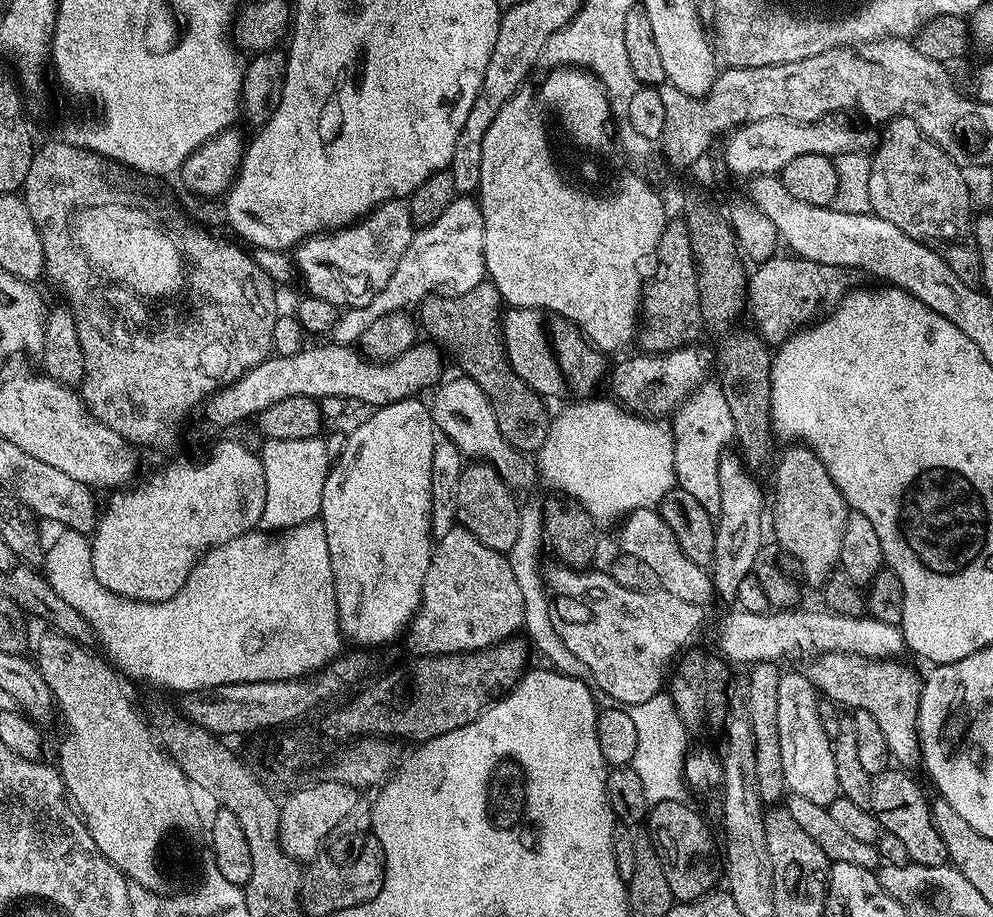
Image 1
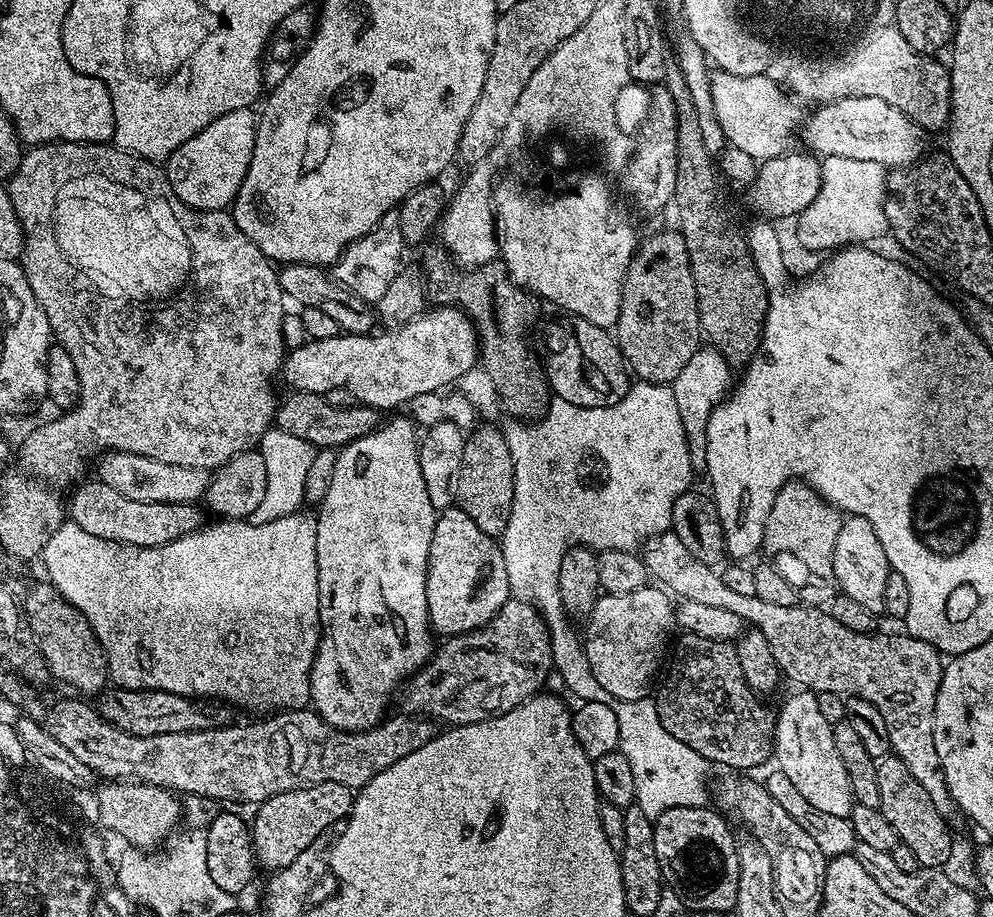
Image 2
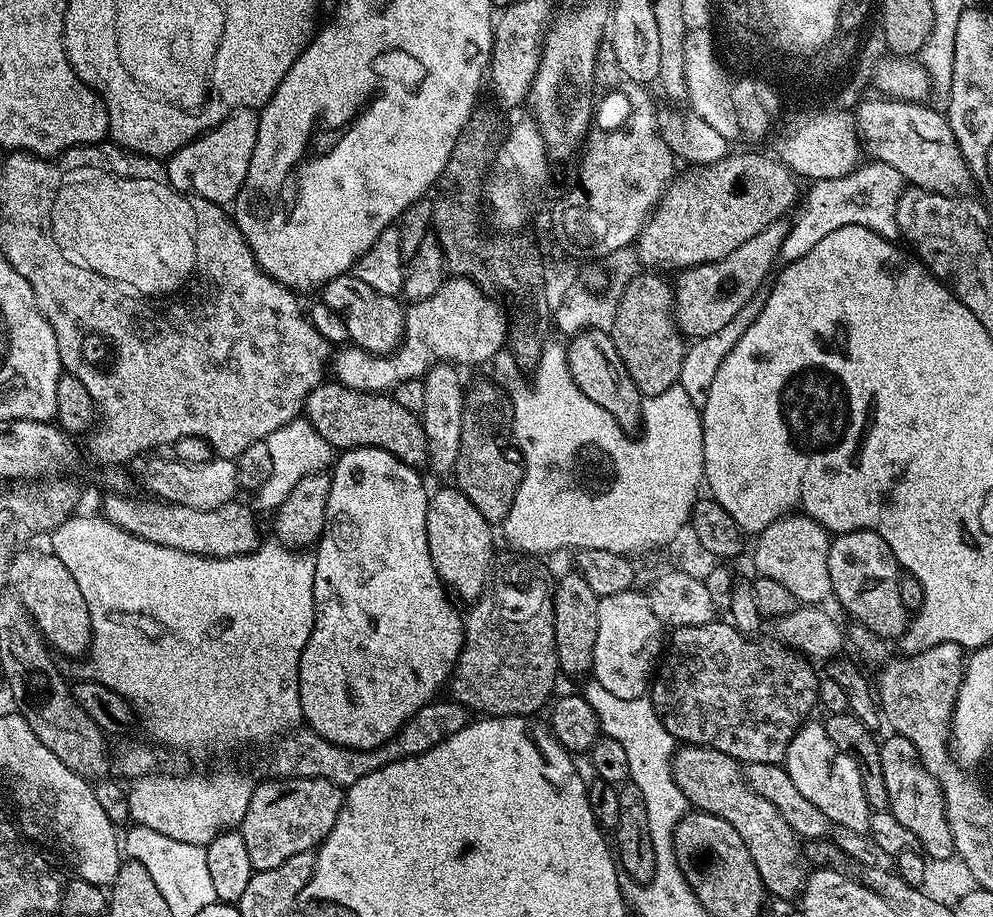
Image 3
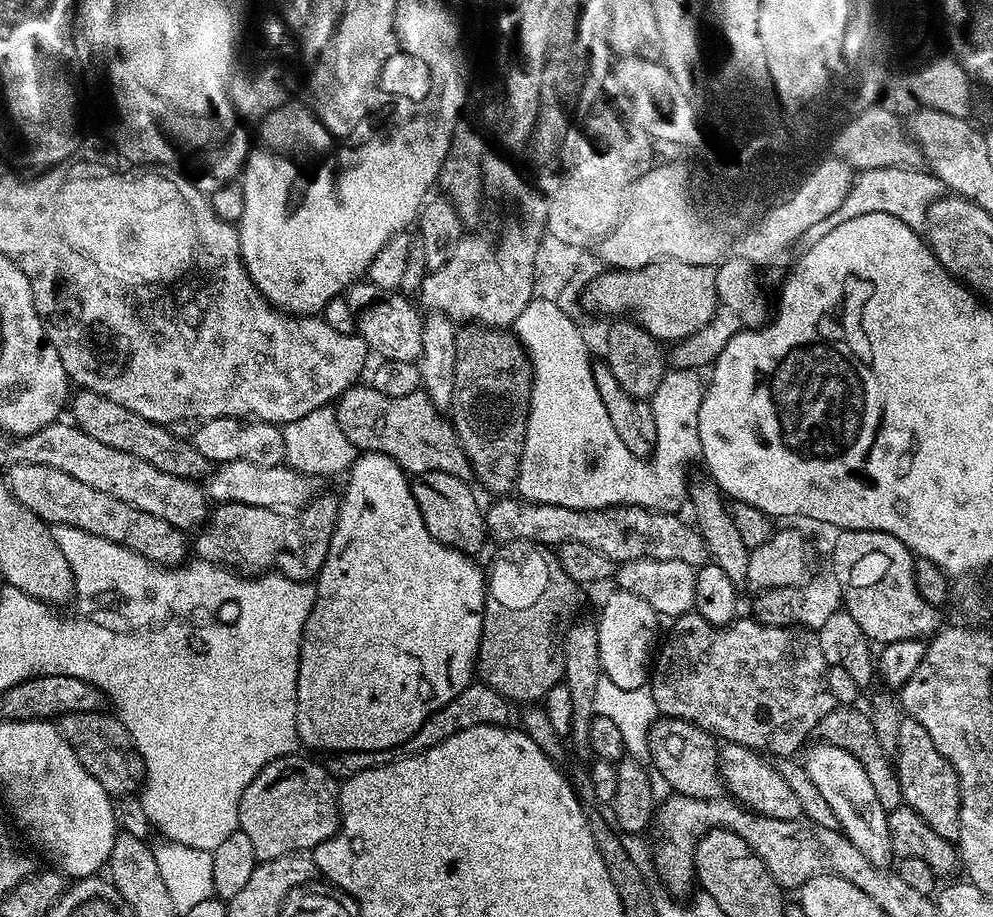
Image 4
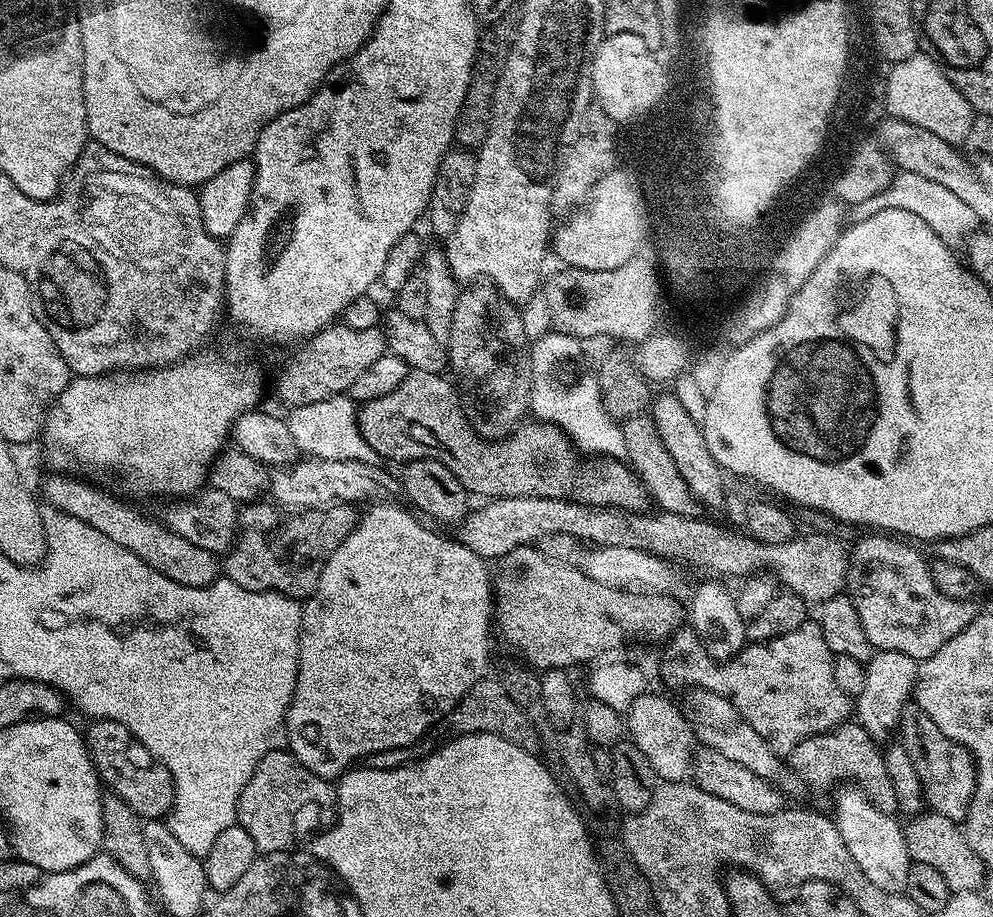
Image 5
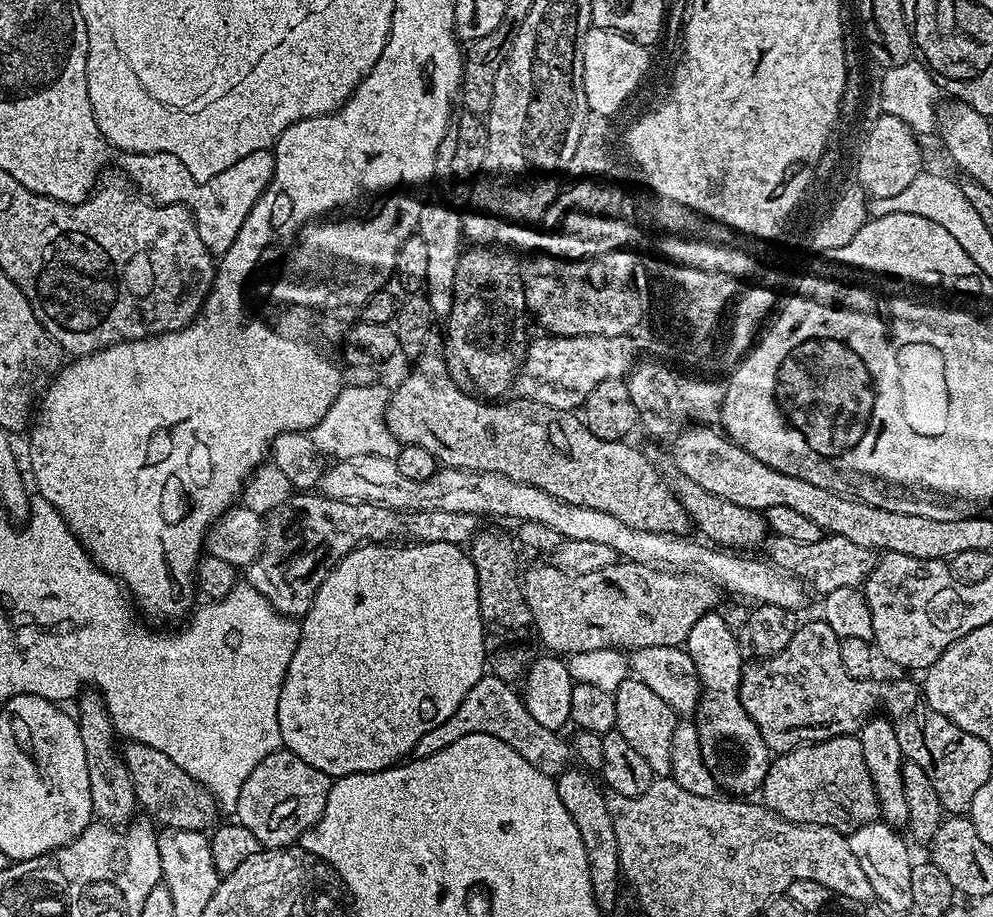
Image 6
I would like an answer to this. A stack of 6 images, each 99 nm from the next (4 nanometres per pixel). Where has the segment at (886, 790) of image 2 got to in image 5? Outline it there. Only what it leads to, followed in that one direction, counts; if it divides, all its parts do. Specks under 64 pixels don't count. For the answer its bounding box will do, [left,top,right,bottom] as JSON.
[898,702,976,822]

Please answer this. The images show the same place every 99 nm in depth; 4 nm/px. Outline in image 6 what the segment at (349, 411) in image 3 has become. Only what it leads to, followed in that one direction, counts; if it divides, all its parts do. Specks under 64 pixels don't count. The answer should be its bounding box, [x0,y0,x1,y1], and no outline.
[384,330,690,534]

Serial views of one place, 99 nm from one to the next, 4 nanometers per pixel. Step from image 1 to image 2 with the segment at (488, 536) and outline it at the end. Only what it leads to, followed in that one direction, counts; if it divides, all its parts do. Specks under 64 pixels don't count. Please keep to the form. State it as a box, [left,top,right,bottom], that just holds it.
[455,424,515,538]

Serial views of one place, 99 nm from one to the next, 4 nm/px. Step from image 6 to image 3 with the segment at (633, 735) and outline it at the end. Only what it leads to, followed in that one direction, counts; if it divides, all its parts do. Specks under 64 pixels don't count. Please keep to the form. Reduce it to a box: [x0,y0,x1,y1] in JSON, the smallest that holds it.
[672,744,810,901]

